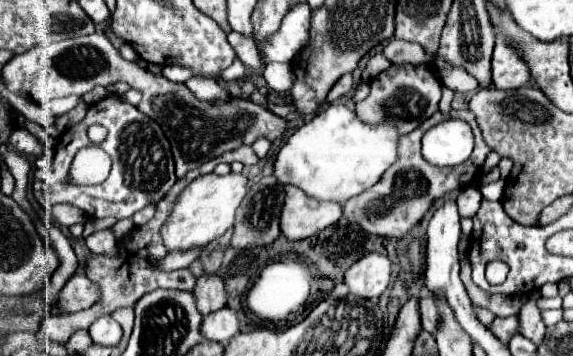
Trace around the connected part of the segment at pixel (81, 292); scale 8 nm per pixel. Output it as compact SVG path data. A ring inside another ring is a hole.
M75 274L59 292L59 312L79 312L93 306L99 300L99 288L87 276Z

